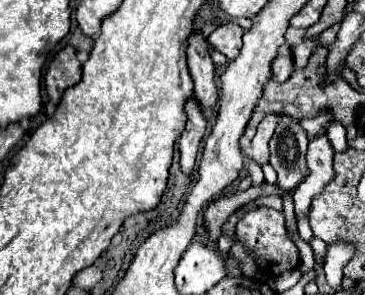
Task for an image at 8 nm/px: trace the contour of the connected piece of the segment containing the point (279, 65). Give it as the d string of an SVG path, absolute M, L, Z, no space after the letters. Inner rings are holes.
M291 51L279 53L277 59L273 61L273 81L287 81L289 75L293 73L293 55Z

